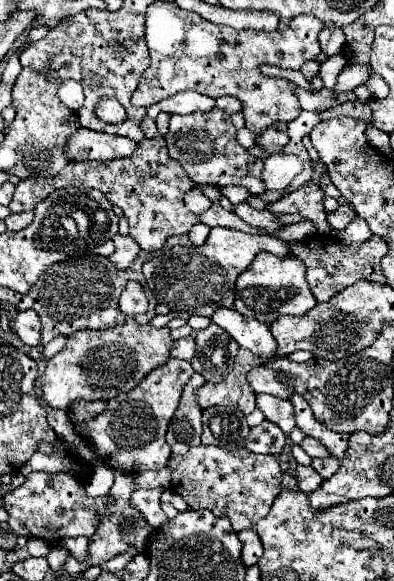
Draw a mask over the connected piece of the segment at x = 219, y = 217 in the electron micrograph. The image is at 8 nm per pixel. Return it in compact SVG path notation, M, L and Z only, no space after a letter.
M214 201L210 209L200 213L200 221L208 227L230 227L230 229L246 231L246 233L266 233L264 229L250 229L248 223L238 219L232 211L226 211L218 201Z

